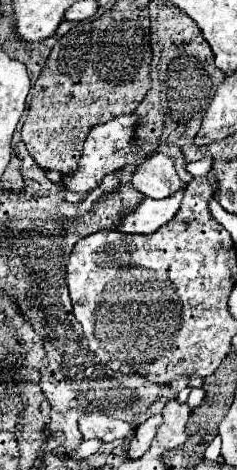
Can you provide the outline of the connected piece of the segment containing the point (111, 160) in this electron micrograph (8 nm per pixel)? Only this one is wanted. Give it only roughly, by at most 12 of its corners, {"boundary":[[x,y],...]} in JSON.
{"boundary":[[137,115],[93,127],[67,191],[87,197],[103,177],[145,153],[129,145]]}

